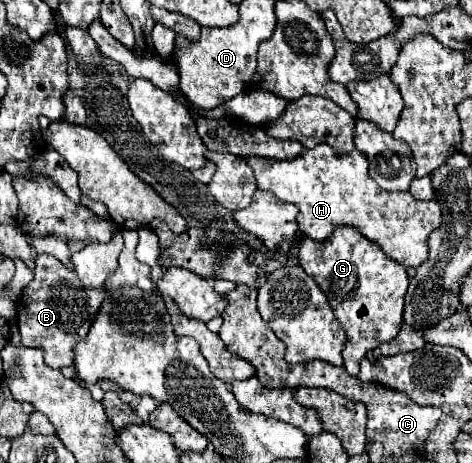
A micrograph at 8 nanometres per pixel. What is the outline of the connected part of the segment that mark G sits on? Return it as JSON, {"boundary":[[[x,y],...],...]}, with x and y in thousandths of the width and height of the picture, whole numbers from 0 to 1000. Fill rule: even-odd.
{"boundary":[[[718,488],[706,501],[706,514],[689,523],[667,523],[646,510],[633,531],[633,570],[667,600],[672,618],[689,631],[710,687],[722,695],[735,721],[727,752],[731,799],[744,812],[756,812],[765,773],[811,739],[833,734],[850,713],[850,678],[867,618],[858,579],[845,566],[824,562],[794,523],[782,523],[744,488]]]}

